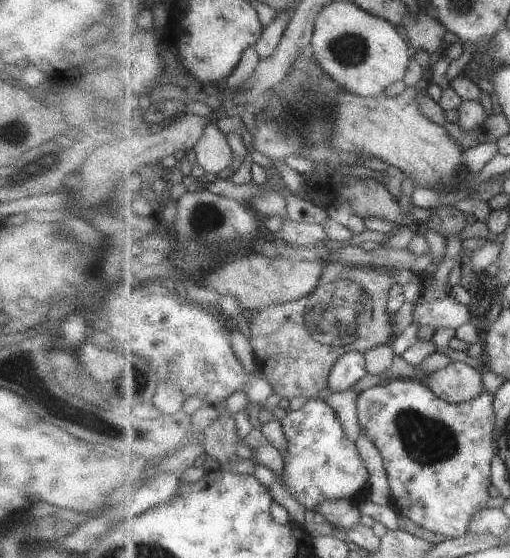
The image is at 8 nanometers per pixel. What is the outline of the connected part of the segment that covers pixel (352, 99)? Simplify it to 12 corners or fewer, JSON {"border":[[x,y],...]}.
{"border":[[346,91],[336,147],[398,167],[414,187],[463,191],[466,150],[395,98]]}

